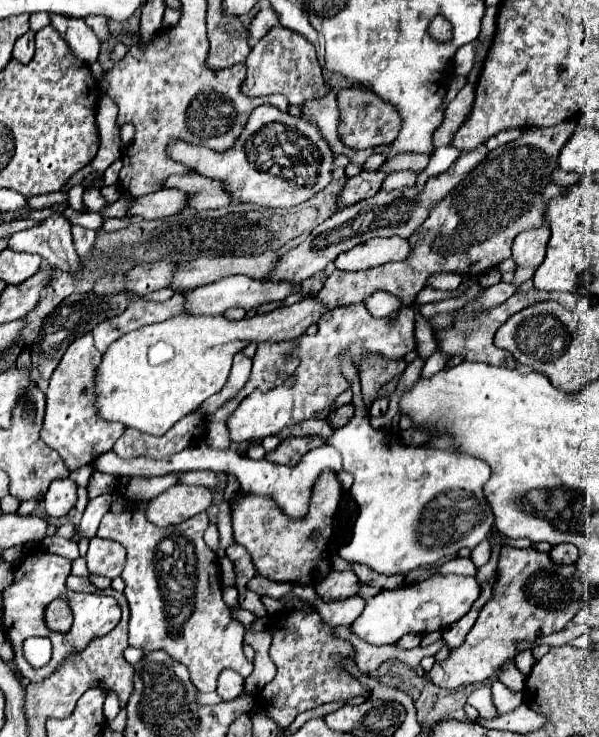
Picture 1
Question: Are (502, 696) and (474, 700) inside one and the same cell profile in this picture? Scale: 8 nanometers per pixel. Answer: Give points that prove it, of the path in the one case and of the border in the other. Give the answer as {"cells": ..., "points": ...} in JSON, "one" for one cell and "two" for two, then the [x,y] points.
{"cells":"two","points":[[489,684],[491,687],[491,694],[493,695],[493,703],[499,715]]}

